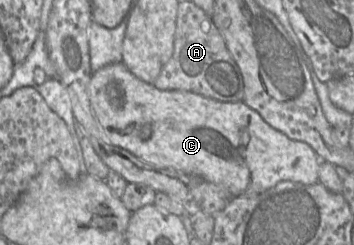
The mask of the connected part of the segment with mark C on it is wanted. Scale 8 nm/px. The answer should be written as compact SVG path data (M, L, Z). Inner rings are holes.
M122 62L106 65L94 72L88 85L88 96L96 122L102 130L103 136L109 143L127 150L137 158L156 167L173 169L188 175L200 177L224 188L233 197L258 195L274 187L280 181L294 181L306 185L319 183L319 165L321 159L315 151L308 144L292 140L282 132L272 128L262 119L259 113L248 107L243 101L222 102L189 91L159 90L154 87L153 84L146 83L135 77ZM145 124L150 124L152 127L151 137L147 140L140 137L140 129Z

